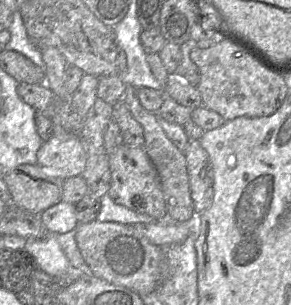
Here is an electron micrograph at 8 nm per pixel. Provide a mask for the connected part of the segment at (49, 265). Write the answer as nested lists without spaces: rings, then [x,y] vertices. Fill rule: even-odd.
[[[45,233],[40,238],[27,239],[24,251],[33,259],[36,269],[62,281],[62,288],[75,282],[83,274],[71,266],[56,236]]]

